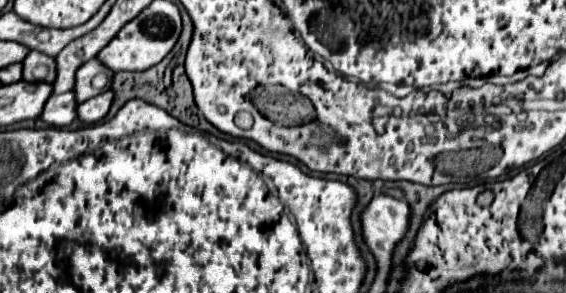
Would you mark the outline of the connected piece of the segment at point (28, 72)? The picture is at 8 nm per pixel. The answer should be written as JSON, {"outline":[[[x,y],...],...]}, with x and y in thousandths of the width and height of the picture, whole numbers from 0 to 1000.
{"outline":[[[57,171],[57,177],[46,191],[46,205],[39,212],[39,266],[42,266],[42,273],[53,273],[53,280],[64,280],[60,239],[64,239],[67,225],[81,225],[81,232],[85,232],[85,253],[81,253],[78,280],[92,287],[95,266],[99,266],[99,218],[95,218],[95,198],[78,191],[74,177],[60,177],[60,171]]]}

